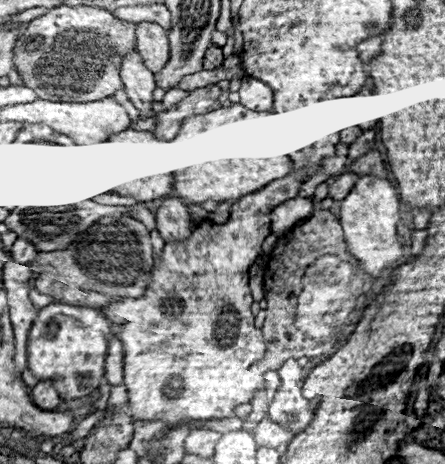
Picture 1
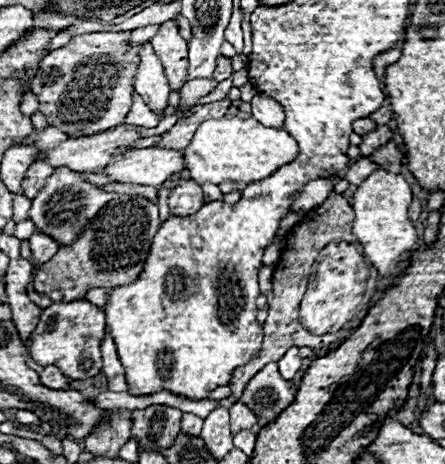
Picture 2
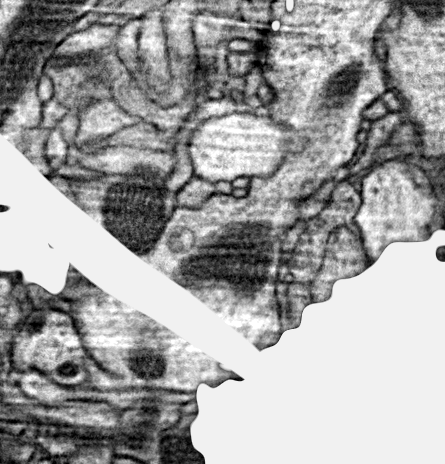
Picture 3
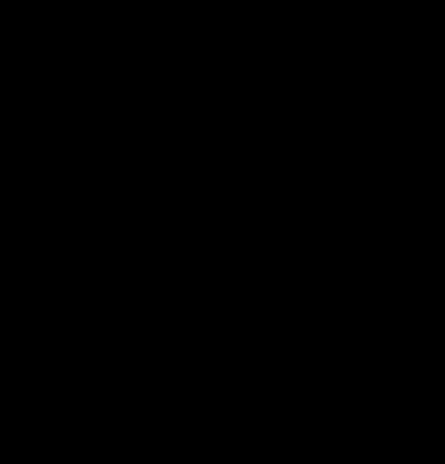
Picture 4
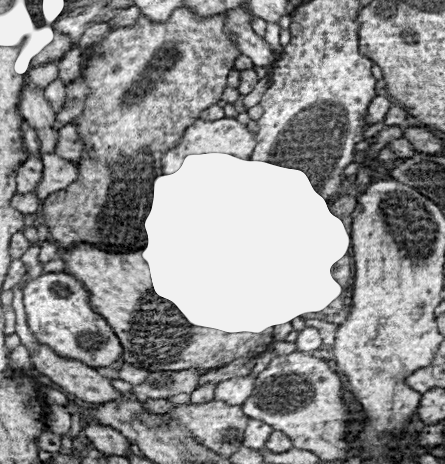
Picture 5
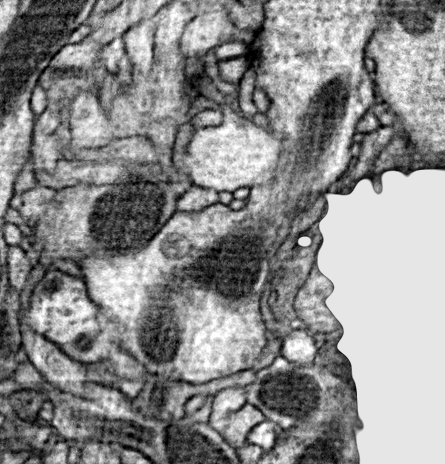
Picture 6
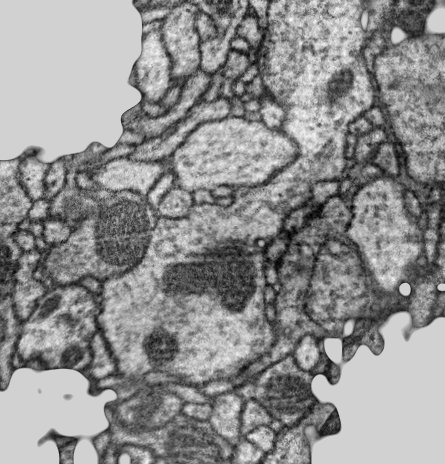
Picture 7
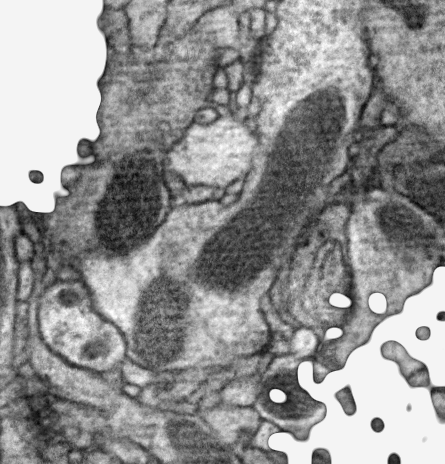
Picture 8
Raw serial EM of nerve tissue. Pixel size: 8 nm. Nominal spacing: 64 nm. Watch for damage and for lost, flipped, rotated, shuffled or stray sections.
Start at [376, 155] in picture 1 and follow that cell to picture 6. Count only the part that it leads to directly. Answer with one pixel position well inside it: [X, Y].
[398, 148]

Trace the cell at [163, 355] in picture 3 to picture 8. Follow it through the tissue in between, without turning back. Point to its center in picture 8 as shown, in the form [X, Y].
[189, 299]

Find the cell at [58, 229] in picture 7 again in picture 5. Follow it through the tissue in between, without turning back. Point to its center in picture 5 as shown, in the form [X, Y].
[31, 174]

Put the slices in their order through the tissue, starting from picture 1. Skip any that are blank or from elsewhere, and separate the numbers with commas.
1, 2, 7, 3, 6, 8, 5

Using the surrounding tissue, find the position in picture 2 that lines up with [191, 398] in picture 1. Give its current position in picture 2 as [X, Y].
[180, 382]

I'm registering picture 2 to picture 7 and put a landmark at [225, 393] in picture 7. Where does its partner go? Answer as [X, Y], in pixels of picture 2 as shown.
[216, 401]

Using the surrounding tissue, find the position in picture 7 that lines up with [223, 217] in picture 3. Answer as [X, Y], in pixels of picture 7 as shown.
[206, 225]

